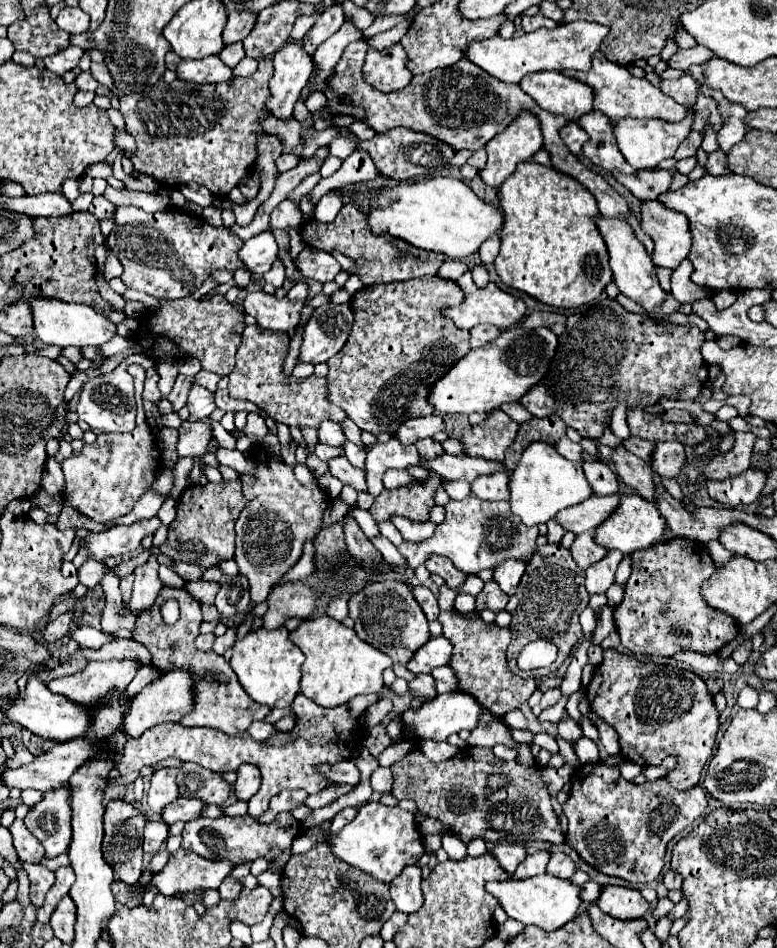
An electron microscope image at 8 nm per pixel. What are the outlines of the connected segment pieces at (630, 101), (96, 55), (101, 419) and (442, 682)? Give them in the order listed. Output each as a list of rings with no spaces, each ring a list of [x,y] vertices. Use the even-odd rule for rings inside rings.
[[[599,51],[593,57],[593,67],[591,71],[565,71],[565,75],[577,79],[577,81],[585,81],[593,91],[595,91],[595,103],[593,107],[601,113],[605,113],[611,121],[621,121],[625,117],[633,117],[633,119],[663,119],[663,121],[683,121],[685,113],[689,113],[689,109],[685,109],[685,105],[675,103],[669,95],[665,95],[659,87],[651,85],[647,79],[637,79],[629,73],[627,67],[621,65],[613,65],[609,59],[605,59],[605,55]]]
[[[87,49],[85,53],[87,53],[89,59],[91,59],[91,75],[93,75],[105,89],[109,89],[111,95],[117,95],[115,85],[113,85],[113,79],[111,79],[111,75],[109,75],[105,63],[103,63],[103,55],[101,55],[97,49]]]
[[[127,357],[123,363],[119,363],[111,373],[91,377],[81,387],[81,399],[77,403],[77,415],[83,419],[89,427],[97,431],[119,431],[127,433],[135,429],[135,397],[133,397],[133,377],[129,375],[127,367],[133,361],[141,361],[139,357]]]
[[[445,665],[445,671],[441,671],[439,667],[433,669],[431,675],[435,677],[435,683],[437,683],[437,691],[439,691],[439,693],[461,691],[461,685],[459,685],[459,681],[457,681],[457,675],[453,673],[453,669],[449,669],[449,665]]]

